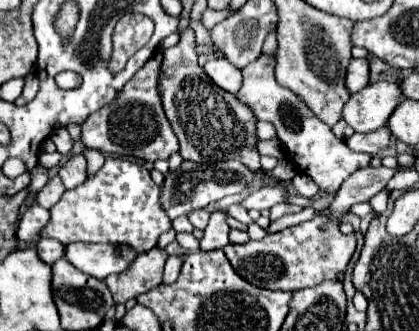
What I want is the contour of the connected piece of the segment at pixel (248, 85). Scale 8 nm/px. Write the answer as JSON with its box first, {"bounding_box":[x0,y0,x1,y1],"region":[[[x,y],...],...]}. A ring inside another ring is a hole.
{"bounding_box":[236,54,370,194],"region":[[[260,54],[256,62],[248,64],[244,70],[244,84],[240,92],[236,94],[244,104],[248,104],[258,120],[268,120],[276,126],[276,134],[282,140],[288,160],[298,166],[298,170],[306,176],[310,176],[322,192],[336,194],[340,184],[356,170],[366,168],[370,164],[368,154],[358,154],[348,150],[344,140],[336,138],[328,124],[320,122],[304,102],[300,102],[300,96],[292,94],[292,90],[280,86],[274,78],[274,58],[268,54]]]}

